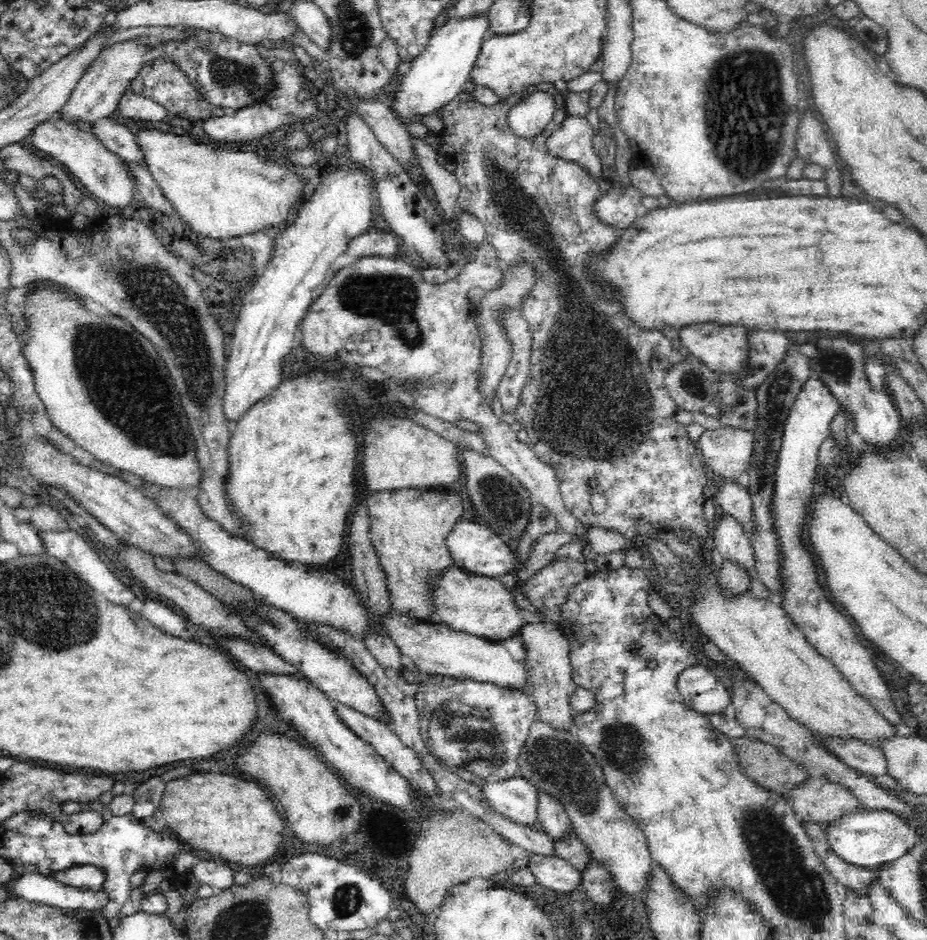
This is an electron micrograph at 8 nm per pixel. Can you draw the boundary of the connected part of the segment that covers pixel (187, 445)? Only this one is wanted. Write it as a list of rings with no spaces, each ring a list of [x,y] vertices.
[[[30,290],[28,296],[26,296],[25,306],[24,318],[26,320],[24,322],[26,322],[26,334],[28,334],[28,338],[21,349],[33,376],[35,391],[45,404],[50,422],[60,430],[60,433],[70,437],[84,450],[91,452],[95,456],[95,459],[100,462],[109,464],[119,471],[124,470],[124,472],[136,474],[138,478],[146,479],[147,482],[158,483],[159,486],[180,487],[184,491],[193,492],[193,488],[200,479],[201,470],[197,468],[196,448],[193,446],[188,417],[185,416],[184,407],[180,406],[180,394],[176,390],[176,384],[174,384],[172,376],[168,374],[168,370],[164,366],[164,360],[156,354],[156,348],[152,346],[152,342],[148,342],[148,338],[144,338],[142,334],[138,334],[138,346],[136,346],[136,330],[128,328],[122,318],[114,318],[114,316],[102,318],[102,316],[86,310],[76,298],[64,298],[64,294],[58,294],[56,290]]]

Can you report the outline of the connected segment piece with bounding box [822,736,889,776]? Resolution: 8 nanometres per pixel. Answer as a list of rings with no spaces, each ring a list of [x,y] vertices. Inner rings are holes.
[[[824,736],[824,745],[842,758],[856,771],[872,776],[884,776],[888,773],[887,758],[882,749],[866,744],[857,738],[838,738]]]

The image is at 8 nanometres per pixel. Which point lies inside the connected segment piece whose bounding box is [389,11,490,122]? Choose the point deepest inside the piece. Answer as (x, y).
(438, 74)

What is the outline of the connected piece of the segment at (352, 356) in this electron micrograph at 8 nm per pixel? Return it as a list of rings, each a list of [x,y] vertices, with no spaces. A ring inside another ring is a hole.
[[[484,239],[476,250],[473,258],[464,265],[463,269],[459,272],[455,278],[444,282],[443,284],[432,284],[426,282],[421,273],[422,269],[417,268],[415,264],[407,264],[402,261],[399,257],[388,258],[381,256],[365,256],[362,258],[356,258],[354,262],[350,263],[338,269],[333,275],[328,279],[328,281],[319,290],[317,300],[311,305],[310,312],[306,314],[304,322],[302,322],[302,346],[306,348],[306,352],[312,352],[316,356],[320,356],[322,360],[338,360],[343,366],[346,364],[358,364],[358,366],[370,366],[372,368],[378,368],[378,370],[384,372],[387,377],[392,377],[396,384],[403,386],[405,390],[408,391],[410,396],[414,399],[415,407],[414,410],[422,410],[440,420],[444,420],[448,423],[456,423],[458,420],[472,420],[480,425],[480,429],[477,432],[477,436],[480,436],[481,440],[485,442],[485,448],[488,448],[488,459],[496,462],[501,468],[508,470],[509,474],[514,475],[514,478],[518,482],[522,483],[522,486],[530,493],[530,500],[532,504],[542,504],[557,518],[559,530],[564,531],[572,535],[572,539],[578,537],[583,544],[587,543],[588,538],[586,537],[587,526],[582,524],[577,517],[575,517],[566,508],[563,496],[559,491],[559,478],[556,474],[556,469],[550,463],[546,463],[541,459],[536,458],[534,451],[525,442],[518,441],[516,437],[517,432],[511,430],[510,426],[506,425],[501,419],[499,420],[492,411],[490,403],[487,402],[486,395],[480,391],[480,370],[482,370],[483,364],[483,342],[481,341],[479,330],[476,327],[475,320],[470,316],[472,312],[471,307],[472,302],[468,299],[468,291],[472,288],[480,287],[484,291],[498,290],[503,283],[503,269],[498,265],[498,257],[496,249],[491,245],[486,239]]]

